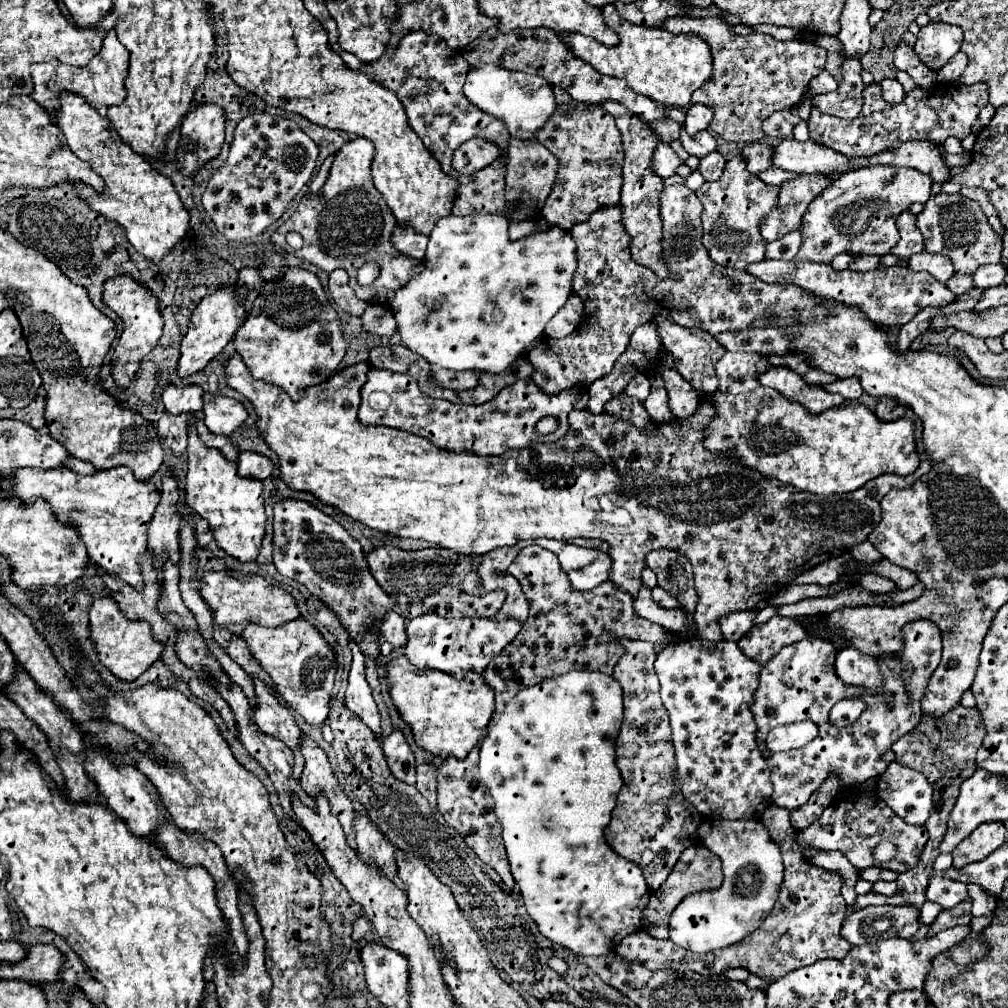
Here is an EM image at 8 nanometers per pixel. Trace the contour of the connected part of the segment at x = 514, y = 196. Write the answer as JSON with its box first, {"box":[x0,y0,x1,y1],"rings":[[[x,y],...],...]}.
{"box":[506,140,558,220],"rings":[[[512,140],[508,146],[506,154],[506,200],[508,200],[508,220],[526,220],[528,218],[538,218],[540,214],[534,214],[542,210],[544,200],[552,192],[552,186],[558,178],[558,158],[540,142],[530,140],[530,142],[520,142]]]}

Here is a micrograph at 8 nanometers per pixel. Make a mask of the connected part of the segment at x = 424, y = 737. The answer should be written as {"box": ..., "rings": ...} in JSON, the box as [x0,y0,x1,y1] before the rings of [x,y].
{"box":[388,656,494,760],"rings":[[[400,656],[388,664],[388,684],[390,684],[390,696],[402,714],[402,718],[410,724],[414,732],[414,740],[420,748],[440,756],[442,760],[454,756],[464,758],[468,752],[486,736],[488,724],[494,712],[494,690],[484,682],[484,676],[478,672],[466,672],[464,678],[456,678],[454,674],[440,672],[440,670],[416,670],[406,660],[406,656]]]}

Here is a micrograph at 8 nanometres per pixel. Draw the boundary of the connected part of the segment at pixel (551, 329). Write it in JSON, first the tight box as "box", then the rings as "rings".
{"box":[544,294,584,338],"rings":[[[572,294],[568,298],[568,302],[560,308],[560,312],[556,312],[556,316],[546,324],[544,334],[550,338],[564,338],[568,334],[572,334],[584,314],[584,306],[582,306],[582,298]]]}

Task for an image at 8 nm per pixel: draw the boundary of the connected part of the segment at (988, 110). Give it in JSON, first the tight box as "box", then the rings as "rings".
{"box":[974,104,996,132],"rings":[[[988,104],[986,108],[982,108],[982,110],[980,110],[980,120],[976,120],[976,128],[974,128],[974,132],[980,132],[982,128],[986,128],[988,122],[992,120],[994,112],[996,112],[996,108],[992,108],[990,104]]]}

